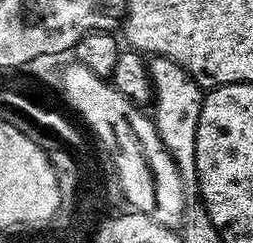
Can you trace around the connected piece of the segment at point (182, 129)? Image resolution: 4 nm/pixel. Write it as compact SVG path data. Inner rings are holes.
M156 55L149 63L150 85L153 88L155 111L153 122L165 149L179 166L184 177L195 174L195 154L197 153L197 125L203 108L204 92L191 74L181 65L163 55Z

